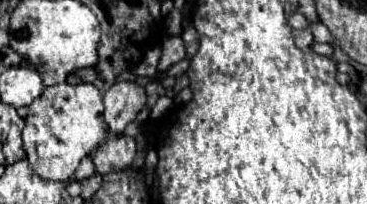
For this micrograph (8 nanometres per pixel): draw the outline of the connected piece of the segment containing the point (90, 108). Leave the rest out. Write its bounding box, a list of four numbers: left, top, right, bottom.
[23,84,107,180]

